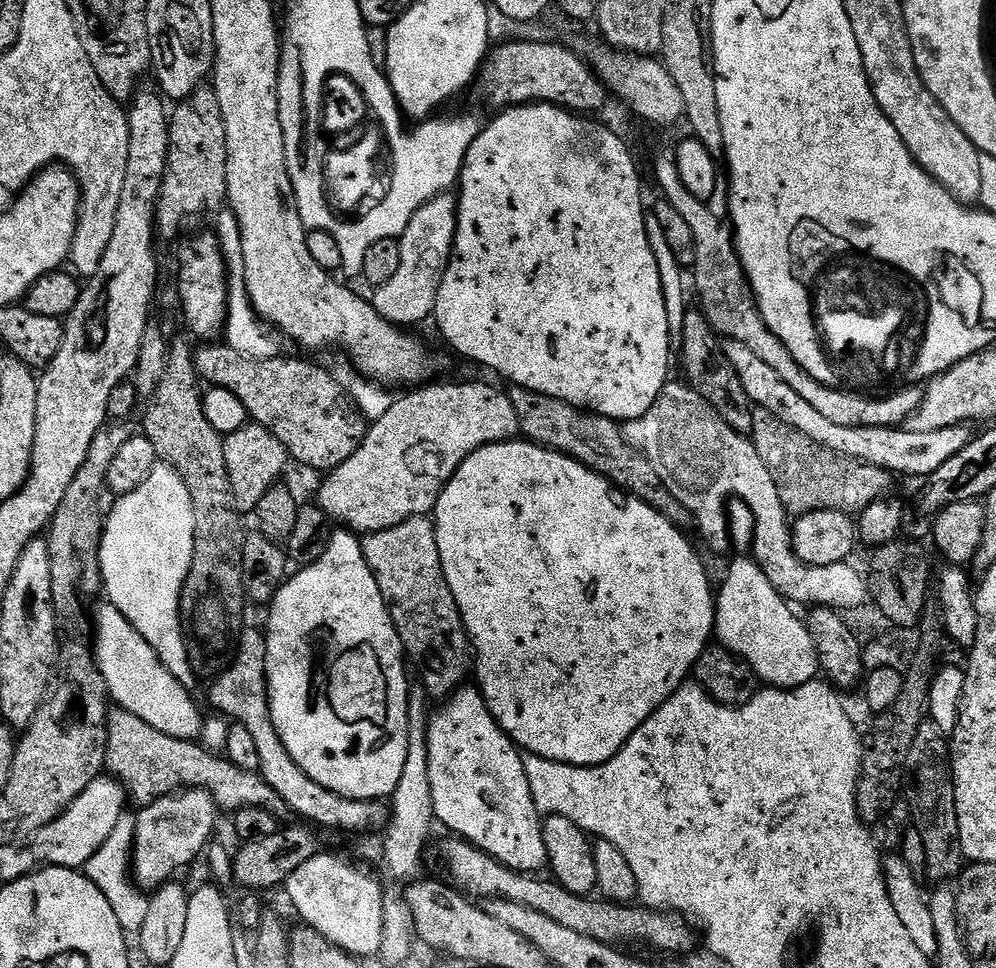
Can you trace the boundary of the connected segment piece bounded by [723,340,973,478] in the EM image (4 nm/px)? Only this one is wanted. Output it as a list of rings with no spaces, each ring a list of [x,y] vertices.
[[[724,340],[723,346],[730,366],[734,366],[734,370],[742,378],[742,386],[755,407],[770,410],[774,418],[786,422],[786,426],[794,426],[794,430],[806,434],[810,442],[818,442],[818,446],[837,452],[839,456],[861,460],[870,466],[878,466],[897,477],[900,475],[926,478],[934,474],[934,470],[938,470],[938,466],[944,465],[949,458],[954,458],[954,454],[958,454],[958,450],[965,448],[972,440],[973,433],[962,424],[946,426],[942,430],[921,432],[913,432],[902,426],[891,428],[837,426],[836,423],[829,422],[818,410],[814,410],[814,406],[809,406],[804,399],[798,398],[798,394],[794,394],[794,389],[786,386],[786,382],[782,382],[778,373],[771,366],[766,366],[762,358],[756,357],[746,346],[742,346],[742,342]]]

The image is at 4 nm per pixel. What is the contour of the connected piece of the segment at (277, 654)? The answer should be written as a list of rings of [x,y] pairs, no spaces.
[[[348,530],[333,531],[326,554],[316,564],[293,571],[266,612],[268,705],[282,746],[318,786],[351,800],[387,801],[405,767],[410,677],[404,673],[406,653],[364,557],[361,537]]]

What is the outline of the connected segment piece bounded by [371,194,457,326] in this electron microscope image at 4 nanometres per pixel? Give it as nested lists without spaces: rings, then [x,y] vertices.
[[[452,194],[436,196],[423,204],[410,218],[410,226],[400,237],[402,263],[398,266],[394,278],[375,289],[371,297],[373,306],[382,318],[397,326],[420,324],[436,311],[438,286],[442,286],[442,278],[446,274],[448,259],[452,257],[452,243],[456,237],[456,201]]]

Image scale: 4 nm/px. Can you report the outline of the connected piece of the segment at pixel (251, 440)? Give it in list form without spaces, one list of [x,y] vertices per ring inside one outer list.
[[[249,422],[242,430],[234,430],[234,434],[224,437],[224,453],[226,454],[226,474],[230,478],[232,501],[241,514],[255,513],[258,502],[266,498],[266,494],[277,487],[284,467],[290,464],[286,446],[274,438],[271,428],[263,428],[260,424]]]

